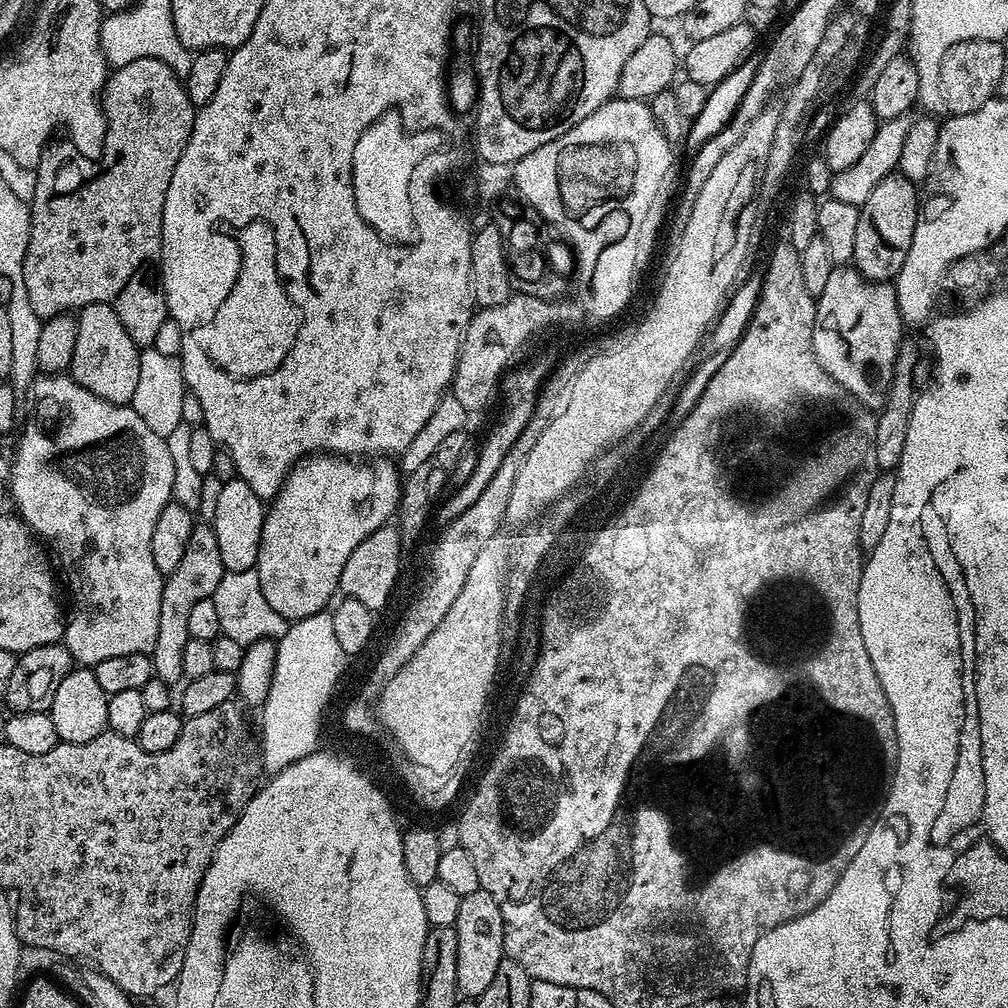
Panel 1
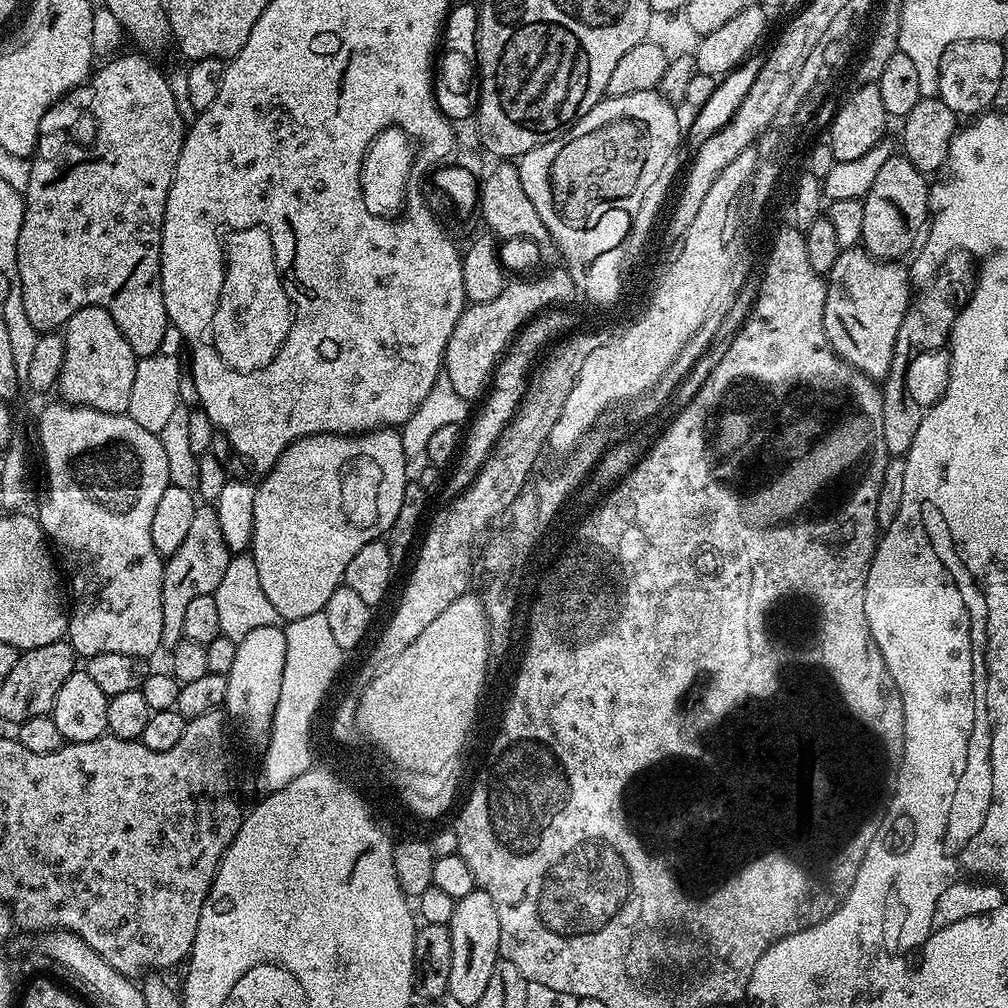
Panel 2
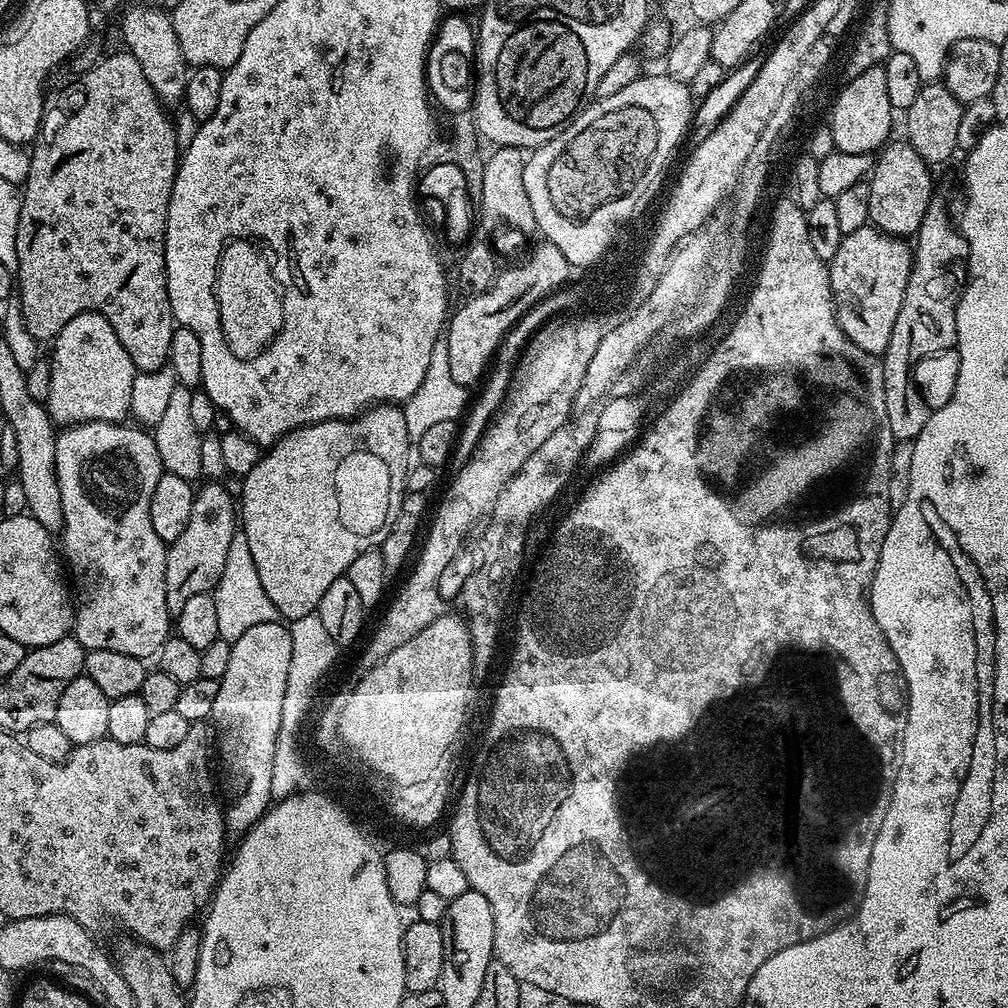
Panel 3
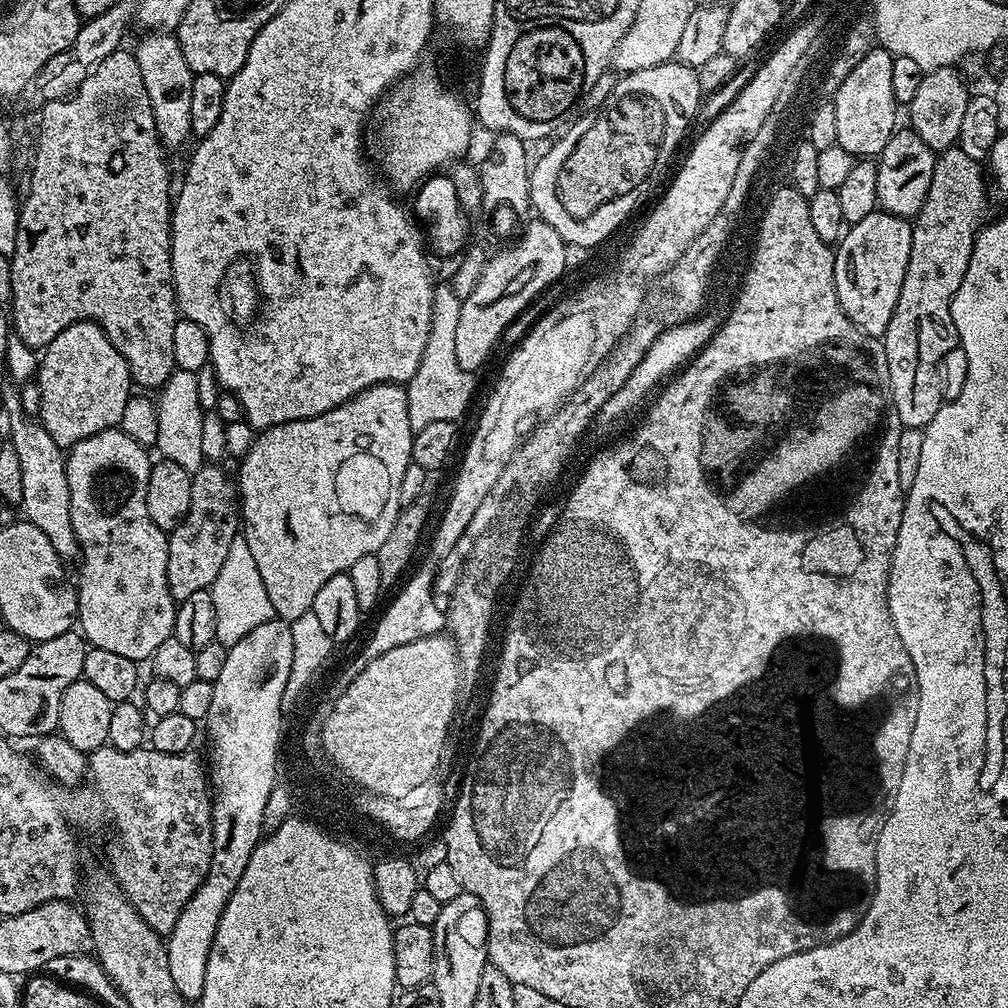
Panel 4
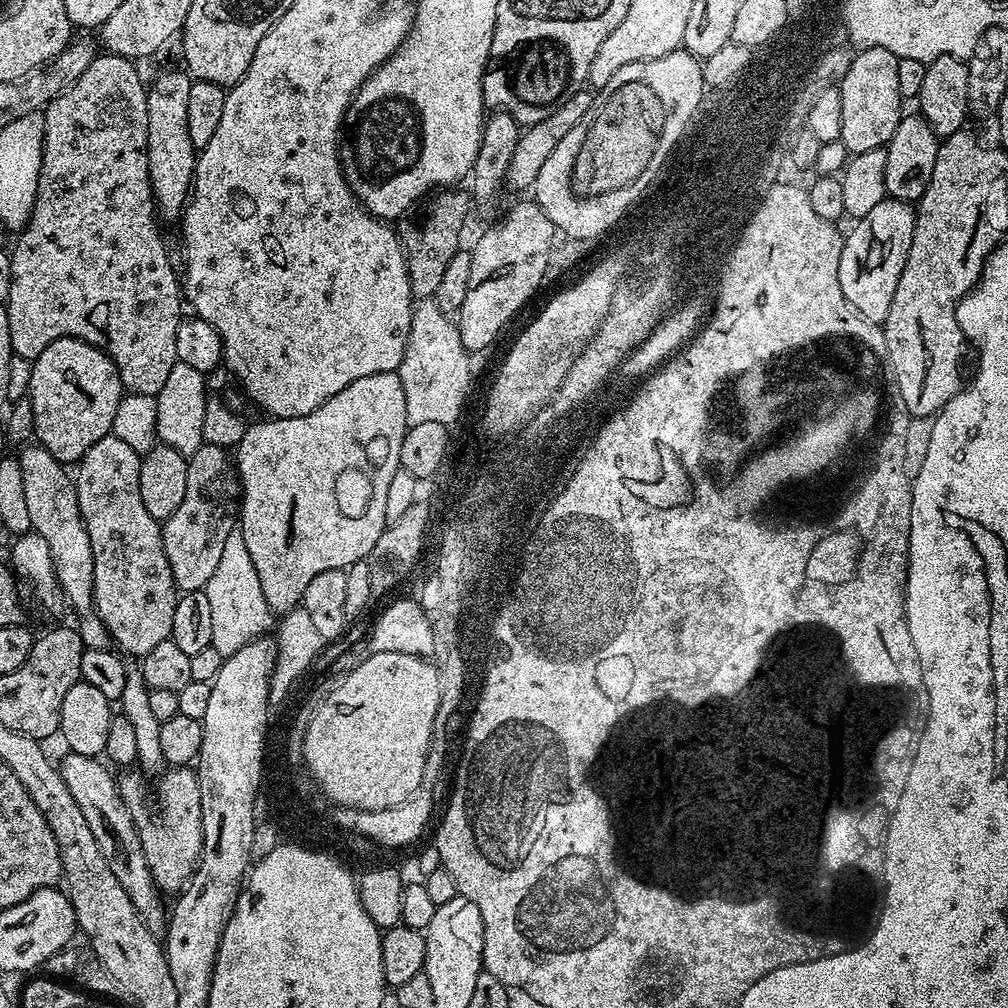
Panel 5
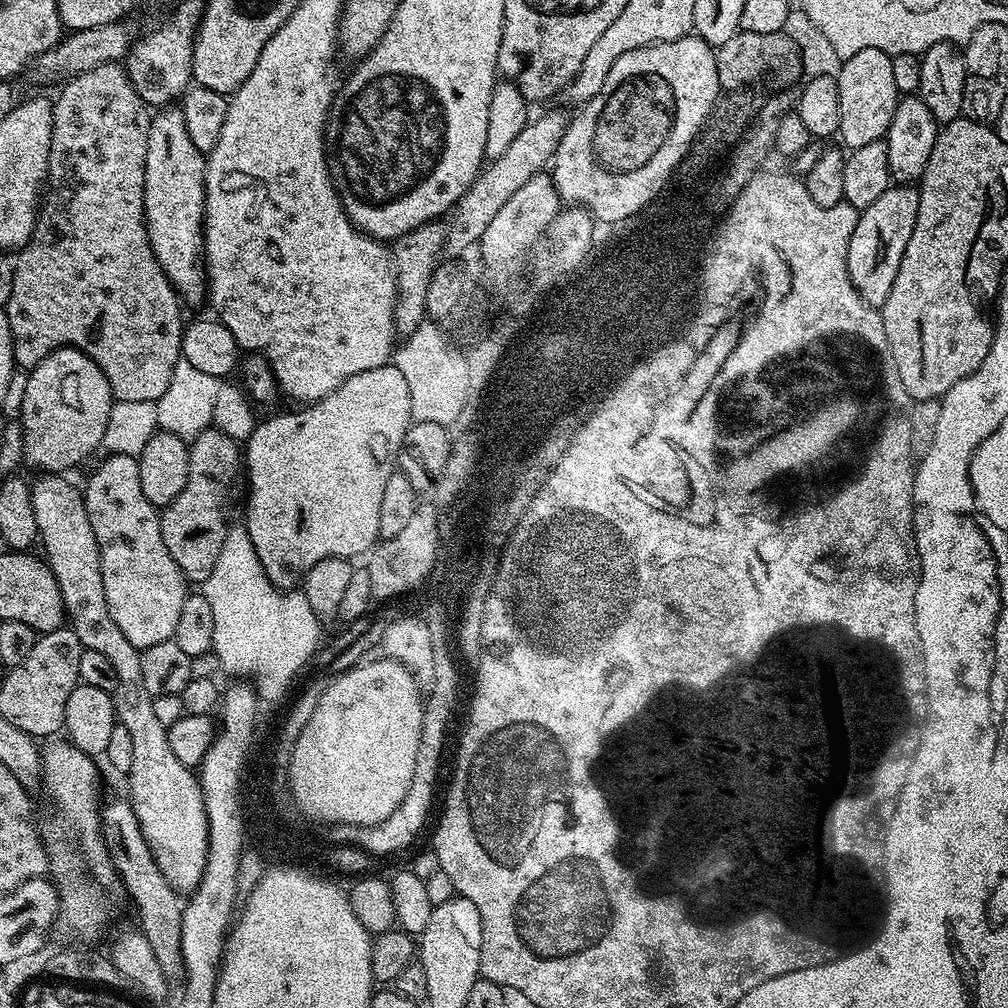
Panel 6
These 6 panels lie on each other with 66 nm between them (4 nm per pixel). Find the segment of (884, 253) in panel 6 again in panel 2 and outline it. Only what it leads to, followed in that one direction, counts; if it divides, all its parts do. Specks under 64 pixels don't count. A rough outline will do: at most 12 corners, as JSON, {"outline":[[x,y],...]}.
{"outline":[[857,246],[826,274],[824,334],[877,382],[910,272]]}

